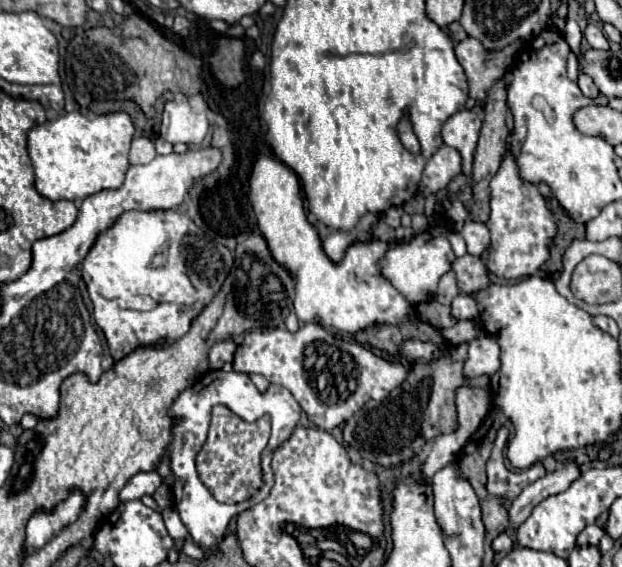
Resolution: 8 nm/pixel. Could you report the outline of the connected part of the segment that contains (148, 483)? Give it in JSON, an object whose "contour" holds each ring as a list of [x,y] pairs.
{"contour":[[[157,471],[137,473],[137,475],[123,487],[123,491],[121,491],[121,501],[141,499],[143,495],[153,495],[159,485],[163,485],[163,479],[159,477]]]}

